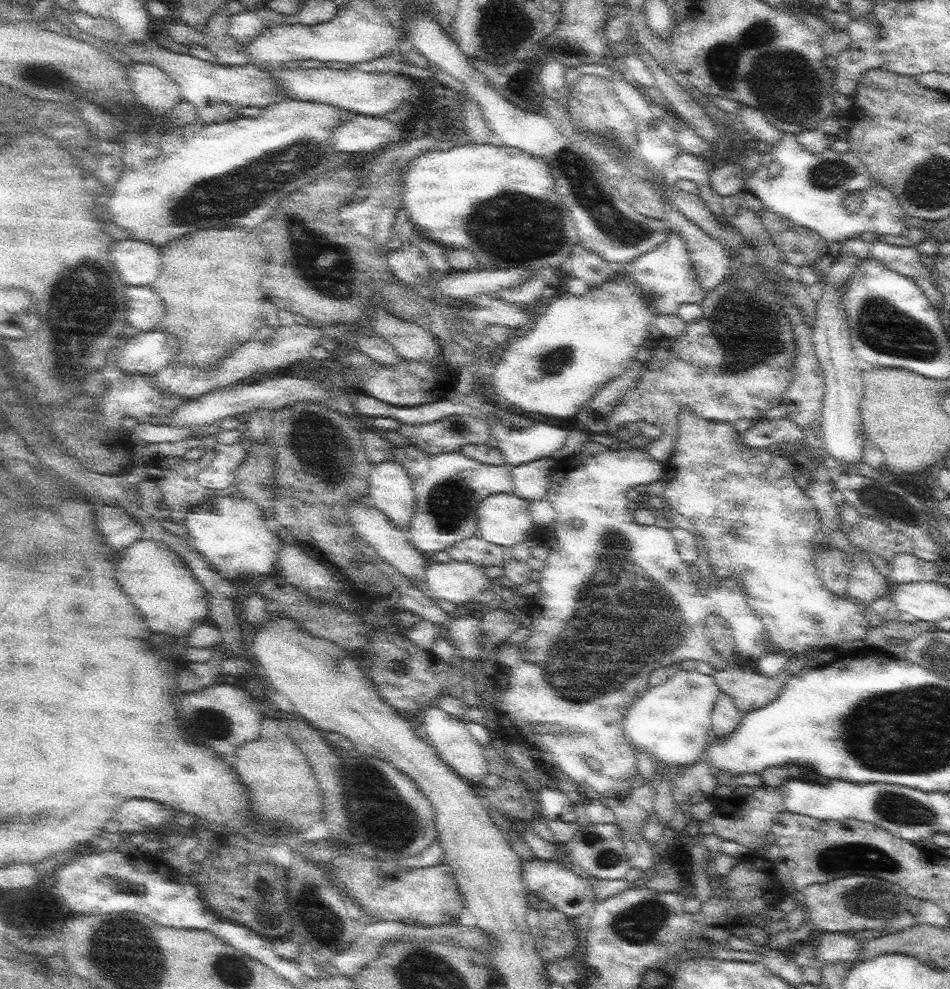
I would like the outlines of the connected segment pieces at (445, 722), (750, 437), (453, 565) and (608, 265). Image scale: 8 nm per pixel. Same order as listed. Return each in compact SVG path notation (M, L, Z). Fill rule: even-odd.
M436 703L425 710L422 720L426 734L431 738L431 744L434 745L442 760L445 760L462 778L470 781L474 786L481 786L486 774L489 773L488 761L484 754L484 747L468 731L466 724L444 712Z
M765 416L761 420L757 420L752 424L752 428L742 433L742 441L744 441L744 447L754 449L766 449L770 446L776 448L780 444L790 444L790 442L804 442L804 431L800 429L800 426L795 422L792 422L789 418L782 418L778 420L770 420Z
M452 560L427 566L425 589L429 594L456 605L477 601L480 594L492 586L491 579L486 576L486 568L478 565Z
M580 242L571 250L568 260L573 278L578 278L594 288L605 283L608 279L613 279L615 274L623 270L624 264L618 262L608 262L597 252L588 250Z

